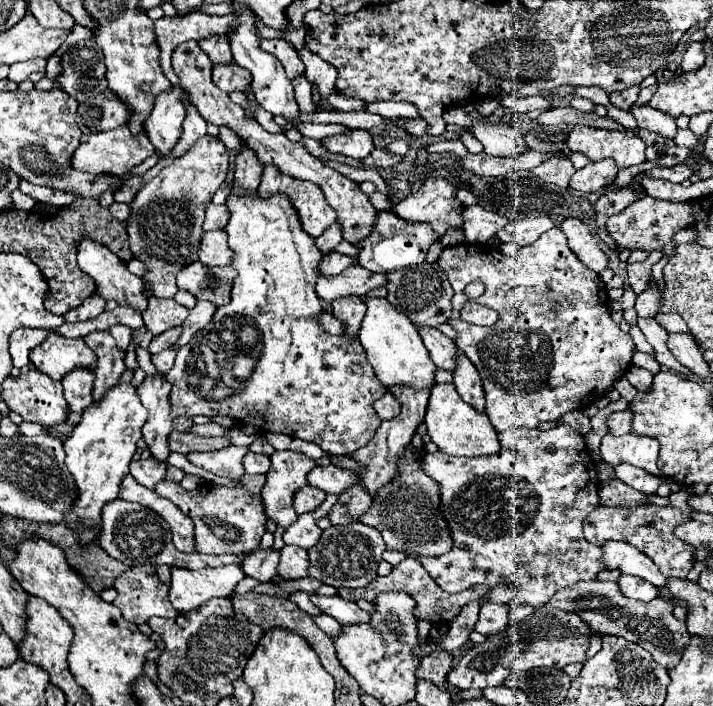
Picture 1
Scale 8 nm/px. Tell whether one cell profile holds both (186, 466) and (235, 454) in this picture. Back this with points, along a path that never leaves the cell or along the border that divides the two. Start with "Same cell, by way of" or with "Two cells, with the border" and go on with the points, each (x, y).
Two cells, with the border (187, 456), (194, 465), (218, 477), (226, 477), (235, 482), (242, 482)

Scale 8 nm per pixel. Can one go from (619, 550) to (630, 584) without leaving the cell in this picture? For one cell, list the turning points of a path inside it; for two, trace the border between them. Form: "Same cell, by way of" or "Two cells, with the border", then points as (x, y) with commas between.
Two cells, with the border (622, 574), (637, 575), (638, 577), (642, 577), (642, 579), (649, 581), (652, 585), (655, 585), (657, 588), (659, 588), (660, 591)

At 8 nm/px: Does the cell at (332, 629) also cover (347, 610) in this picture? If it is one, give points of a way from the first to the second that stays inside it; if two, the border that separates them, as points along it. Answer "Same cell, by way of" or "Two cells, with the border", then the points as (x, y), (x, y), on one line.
Two cells, with the border (318, 611), (334, 617), (334, 619), (336, 619), (336, 621), (338, 621), (338, 623), (340, 623), (341, 626)

